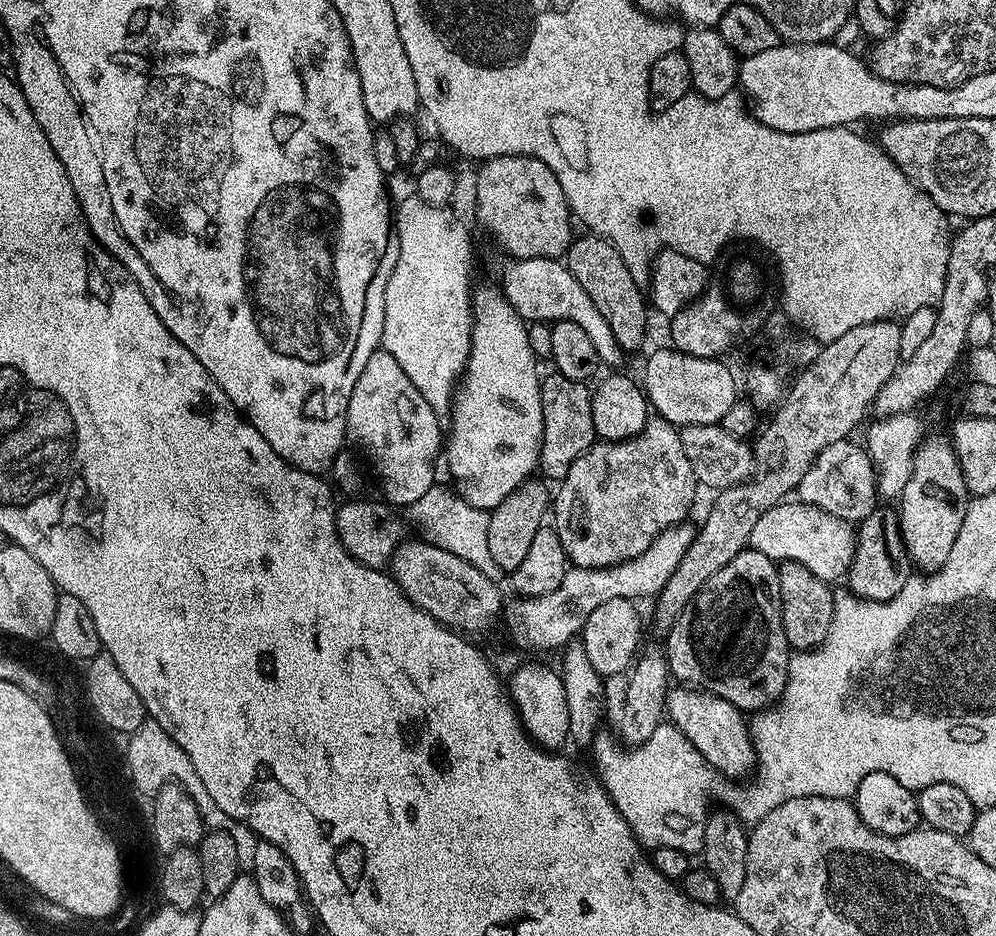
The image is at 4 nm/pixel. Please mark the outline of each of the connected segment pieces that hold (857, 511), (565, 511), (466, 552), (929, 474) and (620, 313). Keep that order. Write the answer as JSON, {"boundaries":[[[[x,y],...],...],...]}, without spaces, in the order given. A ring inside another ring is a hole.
{"boundaries":[[[[855,439],[839,440],[834,446],[826,446],[816,460],[802,474],[798,496],[803,503],[818,506],[838,518],[849,522],[865,520],[878,507],[878,489],[876,487],[876,468],[868,457],[867,447],[855,444]]],[[[653,415],[646,422],[646,426],[636,436],[631,436],[628,440],[600,440],[595,444],[591,444],[589,448],[574,462],[574,466],[570,466],[570,470],[565,474],[564,479],[559,481],[557,490],[554,492],[554,503],[550,508],[551,519],[554,521],[554,527],[558,538],[562,542],[562,550],[566,550],[569,565],[578,568],[609,568],[615,564],[621,564],[627,560],[638,558],[638,554],[642,554],[647,550],[654,538],[658,538],[658,534],[662,534],[667,528],[673,528],[675,524],[683,524],[689,519],[688,511],[692,508],[692,499],[696,496],[696,488],[698,489],[698,481],[694,470],[690,466],[690,458],[686,458],[686,450],[682,450],[682,438],[678,428],[664,420],[659,415]]],[[[432,484],[430,490],[426,490],[426,494],[422,494],[422,498],[407,509],[409,518],[424,531],[421,533],[428,543],[444,548],[450,554],[458,554],[458,558],[470,562],[470,566],[478,566],[478,570],[487,576],[495,577],[498,569],[487,545],[491,513],[485,508],[470,506],[470,502],[463,500],[455,487],[445,484]]],[[[925,435],[916,447],[904,492],[898,497],[900,533],[908,556],[917,569],[925,568],[923,571],[931,574],[944,565],[950,550],[954,550],[954,542],[958,538],[958,530],[962,530],[969,503],[966,478],[951,439],[947,435]]],[[[595,234],[577,235],[569,244],[566,253],[566,263],[570,274],[578,278],[582,290],[590,294],[594,306],[606,318],[610,330],[614,330],[614,338],[618,338],[618,346],[625,353],[632,354],[635,348],[644,344],[644,335],[648,332],[648,312],[650,304],[642,293],[641,285],[634,282],[630,270],[626,270],[626,262],[622,262],[622,254],[608,240]]]]}

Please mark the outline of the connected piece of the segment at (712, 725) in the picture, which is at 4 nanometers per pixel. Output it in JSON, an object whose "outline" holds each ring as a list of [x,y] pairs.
{"outline":[[[672,686],[668,689],[666,716],[721,776],[740,782],[755,773],[756,751],[752,745],[749,721],[745,713],[726,702],[726,698],[718,698],[691,686]]]}

